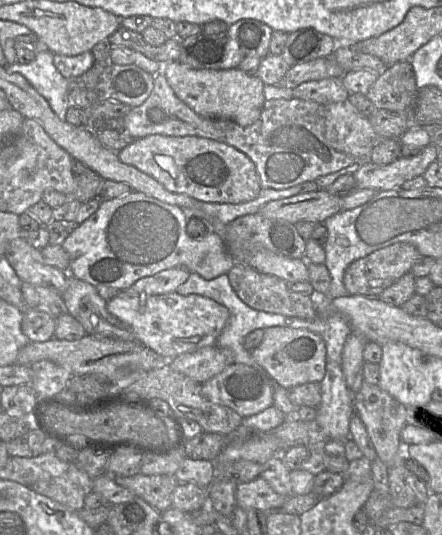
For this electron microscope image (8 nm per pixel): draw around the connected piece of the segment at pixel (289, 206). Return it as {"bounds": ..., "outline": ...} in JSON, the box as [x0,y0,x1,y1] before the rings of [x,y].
{"bounds":[258,189,341,224],"outline":[[[318,189],[315,192],[299,193],[289,198],[270,201],[258,213],[269,219],[292,224],[302,220],[324,223],[341,211],[340,198],[325,189]]]}

